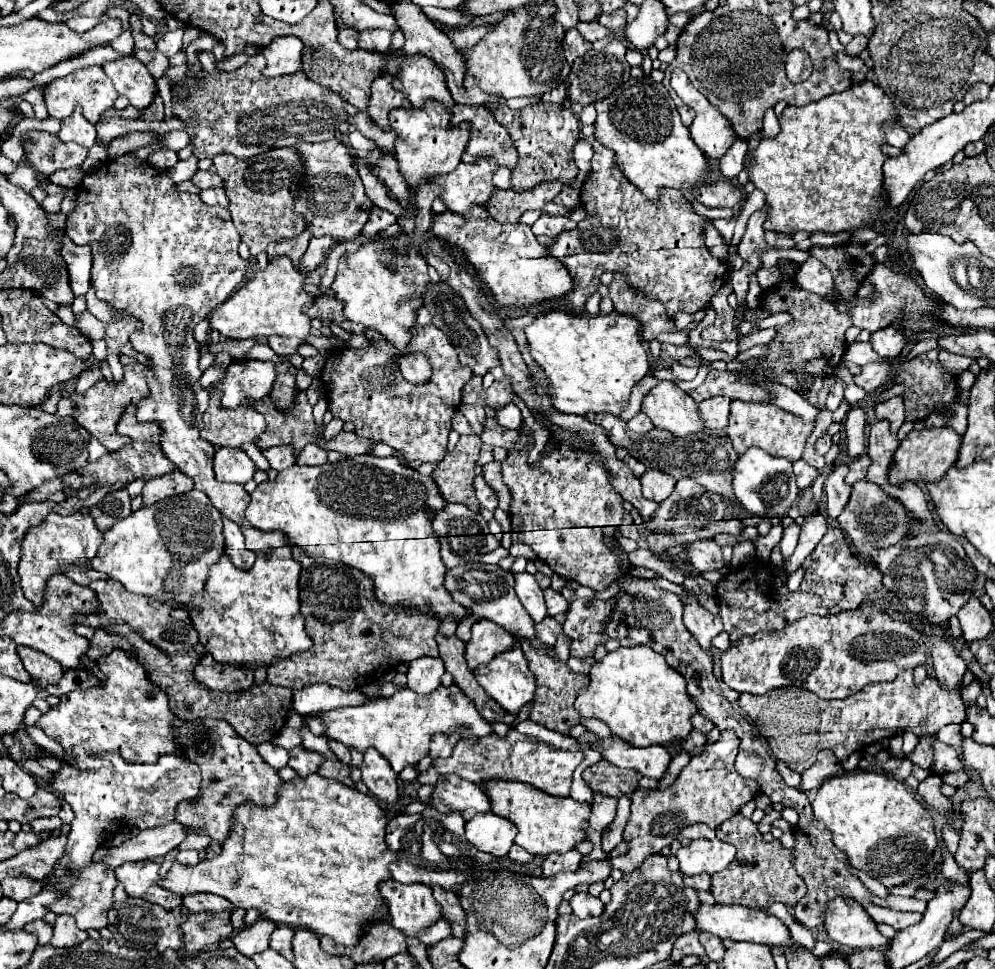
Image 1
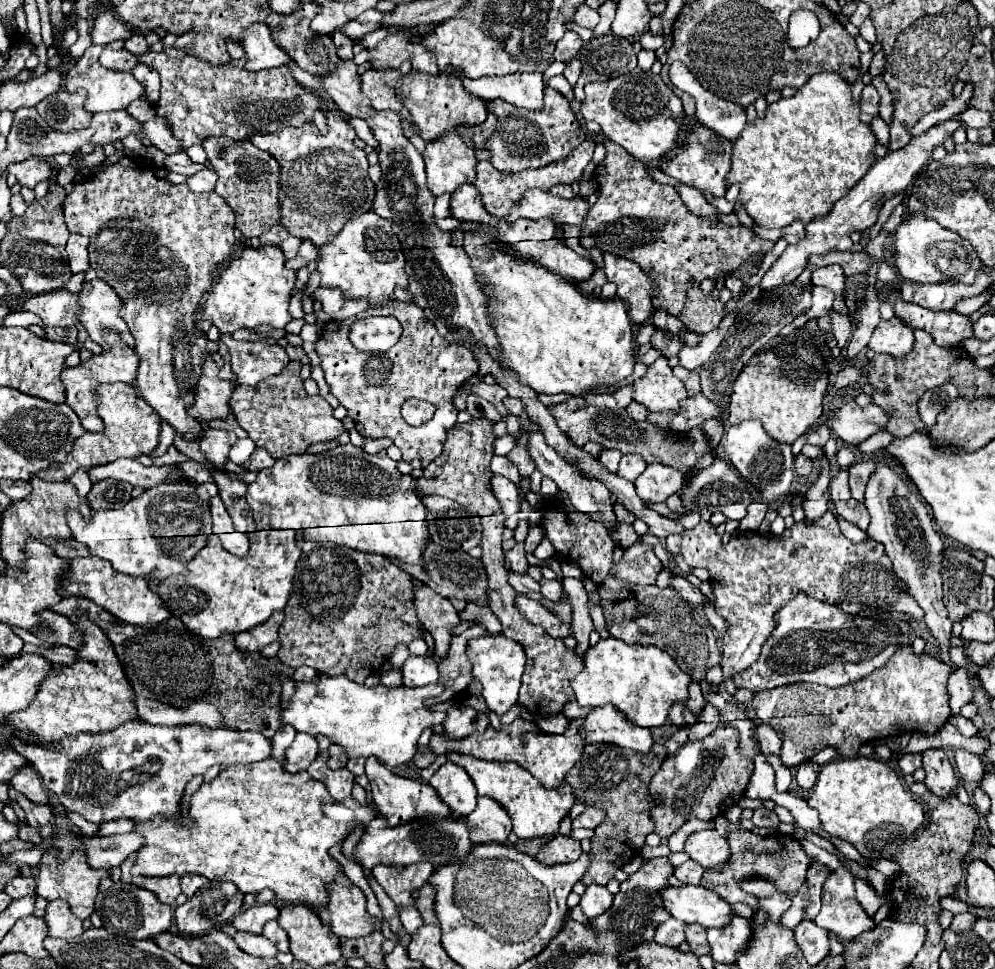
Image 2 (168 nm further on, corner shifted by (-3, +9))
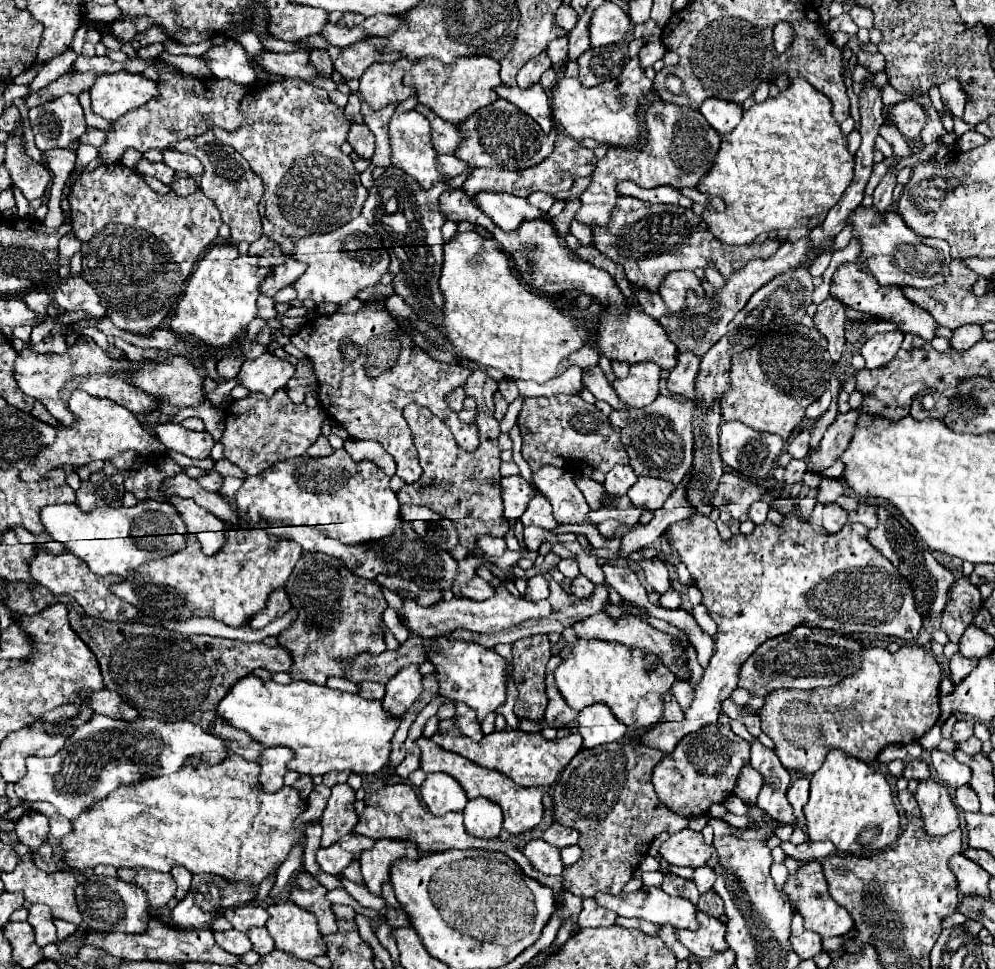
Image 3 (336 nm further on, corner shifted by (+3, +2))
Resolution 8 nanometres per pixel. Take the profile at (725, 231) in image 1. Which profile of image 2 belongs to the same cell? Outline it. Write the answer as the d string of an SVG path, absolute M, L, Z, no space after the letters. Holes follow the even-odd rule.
M706 196L706 200L708 200L712 206L716 206L716 210L718 210L720 214L730 214L730 212L734 210L734 204L732 204L732 202L728 202L726 198L714 198L714 196Z

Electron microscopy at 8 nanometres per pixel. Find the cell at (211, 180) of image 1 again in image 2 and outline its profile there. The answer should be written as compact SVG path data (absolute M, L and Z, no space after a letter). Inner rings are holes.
M174 152L170 154L166 160L164 160L164 166L170 170L170 172L178 172L178 174L184 174L184 176L192 176L200 170L204 170L206 166L204 164L196 164L188 158L186 152Z

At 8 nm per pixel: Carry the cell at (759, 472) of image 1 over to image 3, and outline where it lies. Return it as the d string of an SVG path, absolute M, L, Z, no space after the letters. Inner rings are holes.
M724 421L720 425L720 451L722 451L722 461L736 469L742 477L746 479L768 479L778 455L784 449L784 439L774 435L774 433L762 433L754 431L752 427L746 427L740 421Z

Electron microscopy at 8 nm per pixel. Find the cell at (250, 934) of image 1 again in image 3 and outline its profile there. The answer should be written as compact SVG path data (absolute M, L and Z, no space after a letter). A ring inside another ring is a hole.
M242 905L224 911L224 917L234 925L234 929L246 933L250 927L264 927L268 921L268 913L260 905Z

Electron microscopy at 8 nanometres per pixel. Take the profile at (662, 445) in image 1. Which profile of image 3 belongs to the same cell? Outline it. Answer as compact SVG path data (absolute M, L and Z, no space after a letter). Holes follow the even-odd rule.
M552 395L552 397L526 397L518 427L522 433L522 457L536 471L542 465L566 467L566 471L582 473L598 483L618 463L628 463L626 451L618 443L620 431L610 427L606 415L596 405L586 403L576 395Z

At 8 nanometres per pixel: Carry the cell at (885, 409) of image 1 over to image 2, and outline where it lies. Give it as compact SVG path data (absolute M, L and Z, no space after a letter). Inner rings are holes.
M856 402L844 404L830 420L832 432L846 444L858 446L872 434L886 428L890 416L884 408L870 404L868 408L856 406Z

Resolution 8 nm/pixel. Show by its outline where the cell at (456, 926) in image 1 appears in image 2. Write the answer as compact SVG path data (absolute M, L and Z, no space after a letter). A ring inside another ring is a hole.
M424 884L416 892L416 908L420 910L426 924L438 924L438 916L436 916L434 906L436 906L436 890L432 884Z

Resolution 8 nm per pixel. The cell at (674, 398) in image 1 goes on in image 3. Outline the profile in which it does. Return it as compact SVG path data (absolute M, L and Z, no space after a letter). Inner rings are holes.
M634 363L624 379L612 381L612 387L624 403L632 407L644 407L658 397L658 381L660 369L656 363Z

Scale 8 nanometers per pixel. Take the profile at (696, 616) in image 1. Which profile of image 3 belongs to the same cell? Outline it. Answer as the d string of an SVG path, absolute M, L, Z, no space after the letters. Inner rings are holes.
M640 559L638 561L638 567L640 567L640 571L644 571L646 581L658 593L664 593L664 591L668 591L672 587L670 575L668 575L668 569L666 569L664 561L660 561L660 559Z

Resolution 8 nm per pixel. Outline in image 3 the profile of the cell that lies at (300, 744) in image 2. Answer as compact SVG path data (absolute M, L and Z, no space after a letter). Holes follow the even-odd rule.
M272 747L264 751L264 763L260 767L258 785L266 793L274 793L284 787L284 775L286 775L286 763L290 761L290 749L286 747Z

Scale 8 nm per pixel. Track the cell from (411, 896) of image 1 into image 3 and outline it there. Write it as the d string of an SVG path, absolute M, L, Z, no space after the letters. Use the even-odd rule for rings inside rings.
M378 839L372 849L362 851L360 863L364 885L372 895L380 895L382 883L388 881L388 867L398 857L418 859L416 843L412 843L410 839Z

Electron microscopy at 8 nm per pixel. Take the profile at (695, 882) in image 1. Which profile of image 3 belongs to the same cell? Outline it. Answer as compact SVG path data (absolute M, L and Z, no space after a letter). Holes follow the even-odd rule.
M670 873L664 875L662 891L668 893L668 895L672 895L672 897L684 897L684 899L688 899L694 905L698 903L698 897L700 897L694 881L686 881L686 879L680 879L680 877L670 875Z

